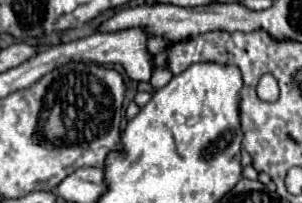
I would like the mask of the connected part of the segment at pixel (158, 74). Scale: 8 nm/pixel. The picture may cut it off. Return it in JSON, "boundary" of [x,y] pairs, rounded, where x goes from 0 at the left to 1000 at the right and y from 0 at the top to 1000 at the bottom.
{"boundary":[[[556,325],[517,335],[507,345],[497,409],[520,443],[546,424],[570,384],[573,365],[560,345]]]}

